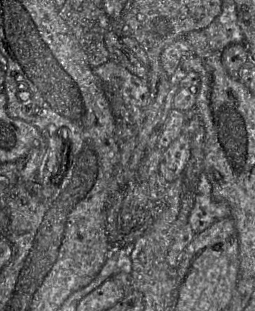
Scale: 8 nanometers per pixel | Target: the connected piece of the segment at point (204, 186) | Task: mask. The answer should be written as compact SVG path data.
M205 173L199 175L194 205L190 210L187 224L195 234L202 232L216 221L230 217L230 207L227 203L215 201L211 195L211 184Z

